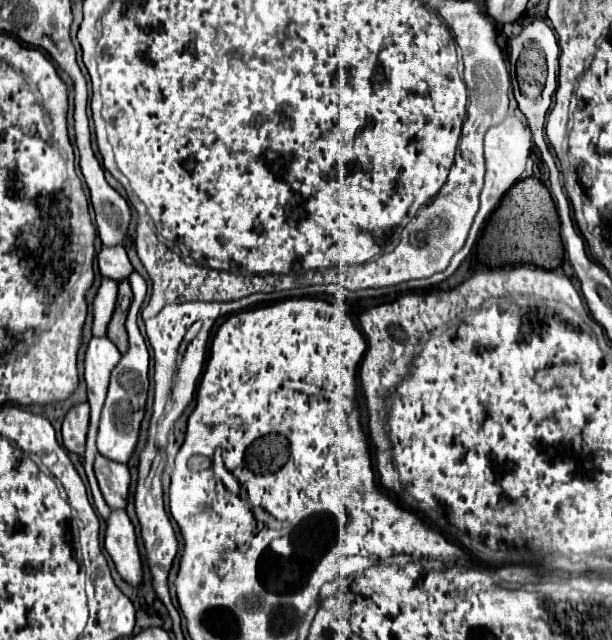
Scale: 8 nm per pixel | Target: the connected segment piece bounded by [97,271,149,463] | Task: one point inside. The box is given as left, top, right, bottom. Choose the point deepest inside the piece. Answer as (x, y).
(119, 425)

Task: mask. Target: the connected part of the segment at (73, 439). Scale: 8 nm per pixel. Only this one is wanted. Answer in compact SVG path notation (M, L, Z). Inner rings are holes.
M87 401L69 407L63 419L63 445L69 451L83 455L85 451L85 437L89 425L89 405Z

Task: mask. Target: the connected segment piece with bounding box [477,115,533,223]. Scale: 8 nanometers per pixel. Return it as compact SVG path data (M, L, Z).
M509 115L499 125L491 127L485 133L485 161L487 161L487 173L485 173L485 185L481 191L481 209L477 213L477 223L481 219L487 219L495 207L499 205L501 197L519 181L519 177L525 171L525 163L533 149L533 137L527 129L527 121L523 115Z

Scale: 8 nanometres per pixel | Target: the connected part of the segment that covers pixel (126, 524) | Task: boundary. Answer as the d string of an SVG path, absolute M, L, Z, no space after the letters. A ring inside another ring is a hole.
M111 509L111 515L105 527L105 549L111 555L119 575L131 585L139 585L141 557L137 549L137 537L123 509Z

